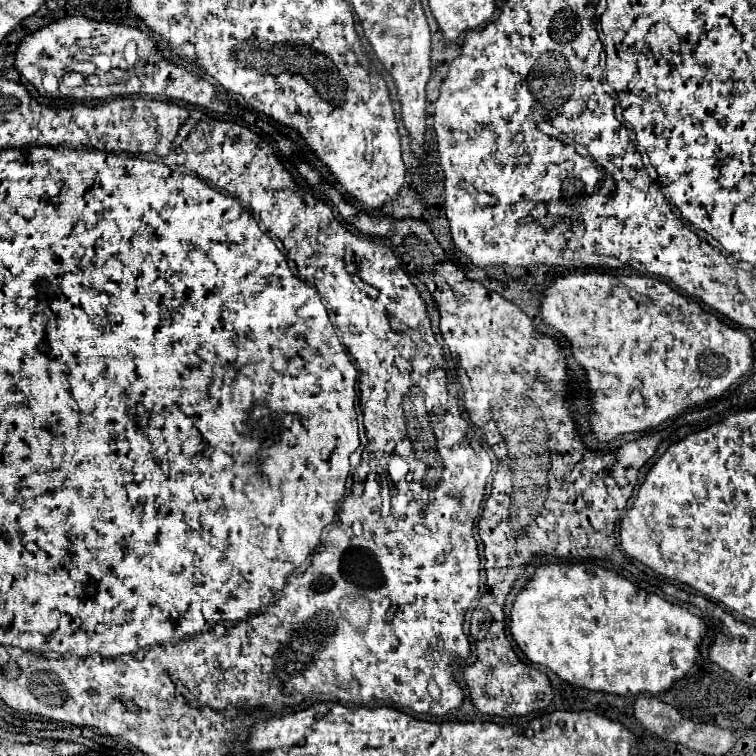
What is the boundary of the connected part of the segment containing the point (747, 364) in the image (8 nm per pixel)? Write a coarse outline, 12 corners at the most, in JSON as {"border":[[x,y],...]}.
{"border":[[646,275],[560,277],[542,319],[604,443],[720,397],[744,331]]}

